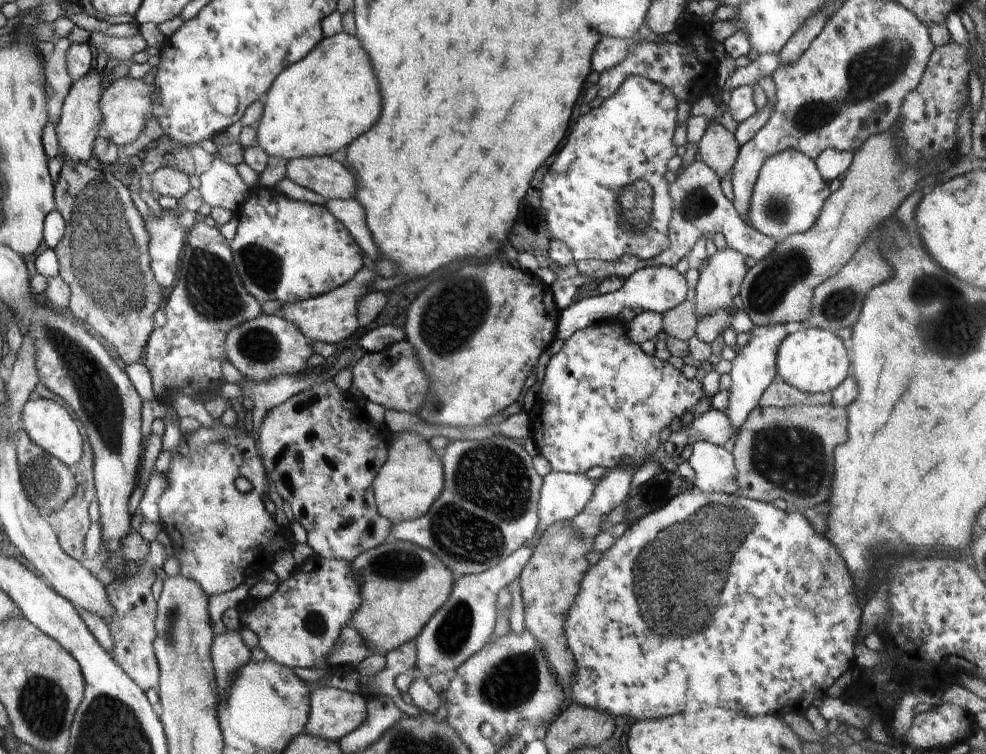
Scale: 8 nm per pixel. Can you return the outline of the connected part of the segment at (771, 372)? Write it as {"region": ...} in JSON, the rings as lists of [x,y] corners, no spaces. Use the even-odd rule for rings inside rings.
{"region":[[[784,325],[753,326],[750,331],[750,342],[744,348],[737,349],[738,354],[736,353],[736,357],[732,360],[732,370],[729,373],[732,378],[732,386],[728,391],[730,400],[728,400],[728,408],[722,409],[734,430],[739,430],[746,422],[748,414],[758,406],[764,390],[776,378],[776,352],[782,340],[789,335]]]}

